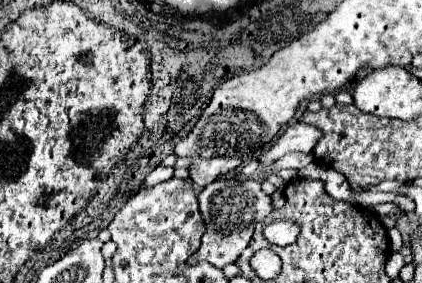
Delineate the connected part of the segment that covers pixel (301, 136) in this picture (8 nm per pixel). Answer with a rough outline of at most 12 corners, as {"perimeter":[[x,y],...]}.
{"perimeter":[[294,123],[258,157],[268,165],[292,151],[310,153],[322,131]]}

